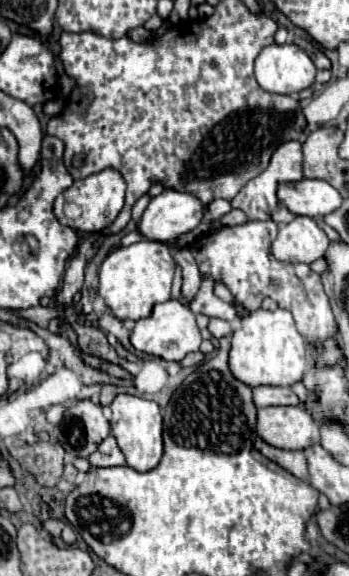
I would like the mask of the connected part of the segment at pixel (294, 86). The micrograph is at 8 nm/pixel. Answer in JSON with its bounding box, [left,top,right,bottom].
[255,44,317,94]

